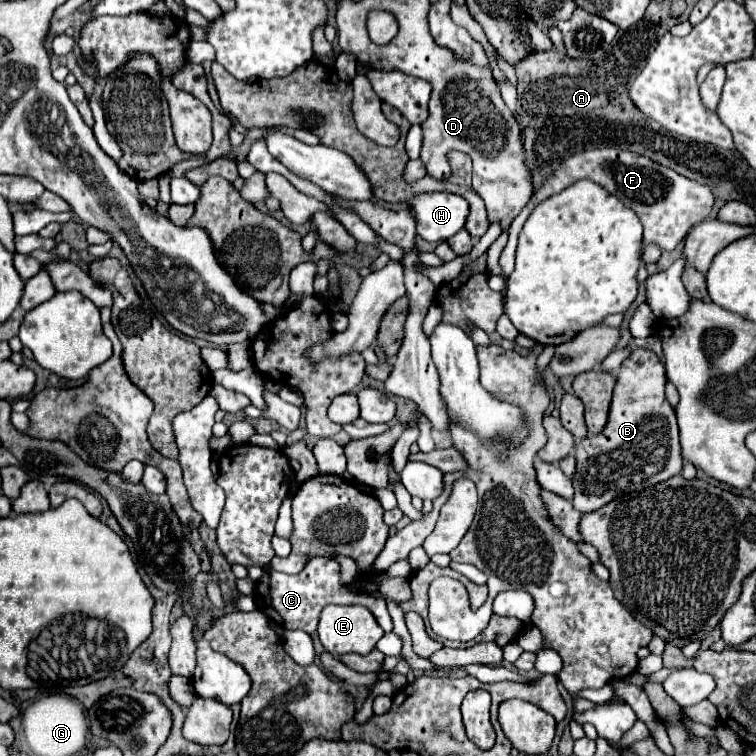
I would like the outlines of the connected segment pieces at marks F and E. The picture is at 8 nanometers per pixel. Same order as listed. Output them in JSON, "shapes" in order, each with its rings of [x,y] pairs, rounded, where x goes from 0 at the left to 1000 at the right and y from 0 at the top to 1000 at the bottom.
{"shapes":[[[[819,194],[769,200],[769,202],[761,202],[753,210],[747,210],[742,216],[742,221],[734,226],[734,234],[726,234],[718,242],[718,247],[708,255],[708,261],[692,274],[692,279],[679,290],[679,295],[673,300],[673,319],[660,340],[660,353],[665,356],[668,364],[673,364],[679,358],[684,313],[687,313],[687,306],[689,306],[694,290],[705,279],[705,274],[710,269],[716,269],[718,263],[745,253],[747,247],[753,247],[769,237],[782,237],[782,239],[803,247],[821,269],[827,269],[829,274],[835,274],[843,282],[843,287],[848,290],[848,295],[853,300],[851,329],[856,324],[869,324],[874,332],[890,332],[903,319],[903,313],[911,308],[911,303],[917,298],[933,292],[940,284],[943,271],[946,271],[946,258],[935,245],[914,239],[914,237],[898,231],[896,226],[861,213],[858,208],[848,208],[843,202],[824,200]]],[[[433,800],[425,808],[422,845],[430,861],[435,861],[438,866],[456,866],[456,864],[485,866],[496,858],[504,843],[507,843],[507,832],[501,832],[493,811],[480,800]]]]}

